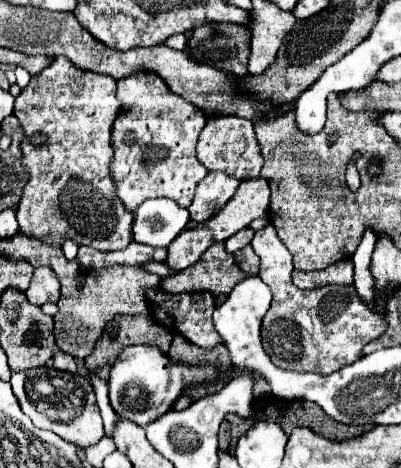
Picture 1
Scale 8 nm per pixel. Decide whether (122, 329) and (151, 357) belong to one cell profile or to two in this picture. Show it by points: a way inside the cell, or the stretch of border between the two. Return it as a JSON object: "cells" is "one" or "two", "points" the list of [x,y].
{"cells":"two","points":[[108,382],[112,365],[119,358],[119,354],[129,346],[139,344],[151,345],[161,350],[161,352],[168,354]]}

